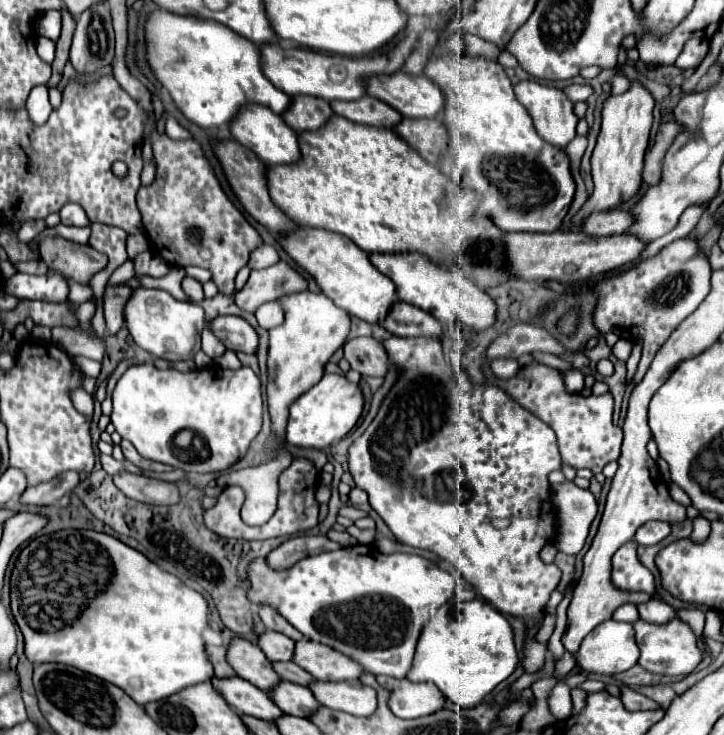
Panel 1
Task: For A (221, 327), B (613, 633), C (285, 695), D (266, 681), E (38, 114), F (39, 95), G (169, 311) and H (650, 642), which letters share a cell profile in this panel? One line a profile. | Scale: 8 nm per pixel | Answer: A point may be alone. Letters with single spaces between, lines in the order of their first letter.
A
B
C
D
E F
G
H

